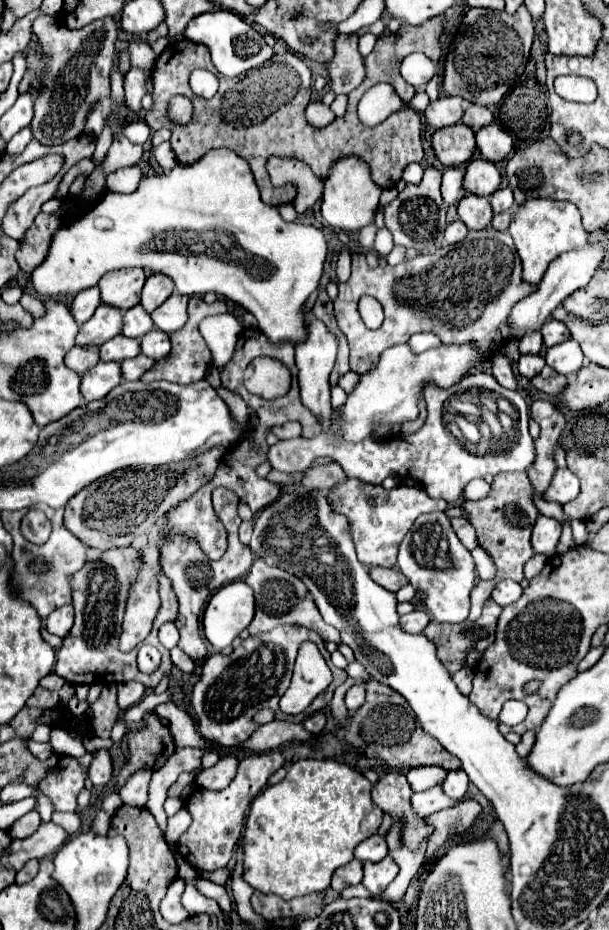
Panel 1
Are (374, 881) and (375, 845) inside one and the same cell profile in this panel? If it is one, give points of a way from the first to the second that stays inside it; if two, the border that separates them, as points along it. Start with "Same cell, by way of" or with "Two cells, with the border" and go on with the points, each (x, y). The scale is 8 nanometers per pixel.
Two cells, with the border (363, 863), (367, 861), (379, 862), (380, 860), (383, 860), (387, 855), (389, 855)

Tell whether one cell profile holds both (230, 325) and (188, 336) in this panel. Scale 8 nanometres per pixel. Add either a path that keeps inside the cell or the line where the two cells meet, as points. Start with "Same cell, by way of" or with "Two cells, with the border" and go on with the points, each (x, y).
Two cells, with the border (213, 365), (212, 351), (199, 331), (199, 325), (207, 317), (223, 314), (228, 311)

